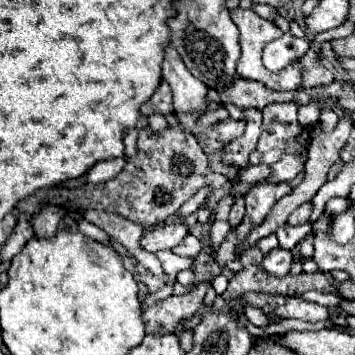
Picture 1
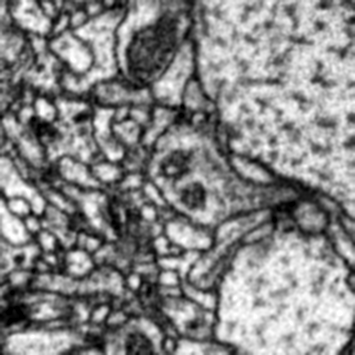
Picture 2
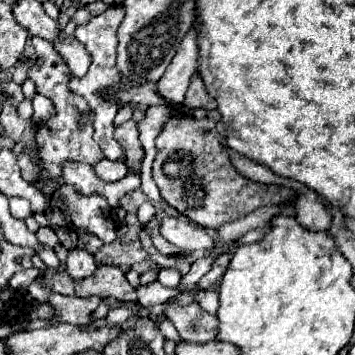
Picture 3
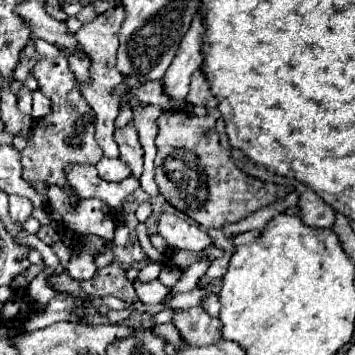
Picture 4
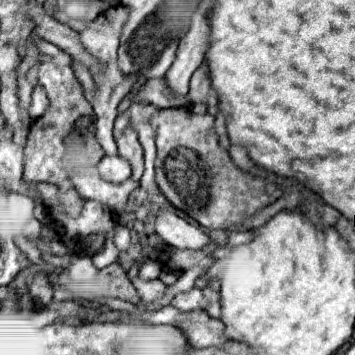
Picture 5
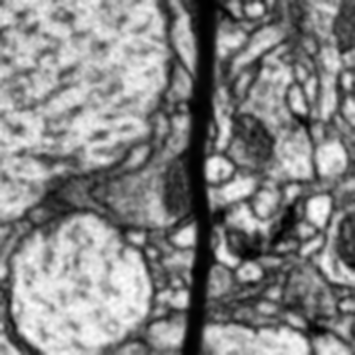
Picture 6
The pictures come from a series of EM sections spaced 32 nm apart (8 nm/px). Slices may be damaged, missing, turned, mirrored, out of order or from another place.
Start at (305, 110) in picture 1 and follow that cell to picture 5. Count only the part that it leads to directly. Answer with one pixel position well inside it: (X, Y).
(38, 108)

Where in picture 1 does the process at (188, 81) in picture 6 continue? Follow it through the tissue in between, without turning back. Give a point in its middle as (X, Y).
(160, 103)

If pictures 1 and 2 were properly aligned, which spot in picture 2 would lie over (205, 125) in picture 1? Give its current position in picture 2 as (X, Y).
(149, 125)

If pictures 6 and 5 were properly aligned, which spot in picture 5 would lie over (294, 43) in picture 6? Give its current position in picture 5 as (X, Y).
(39, 43)

